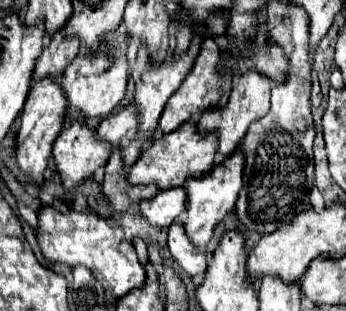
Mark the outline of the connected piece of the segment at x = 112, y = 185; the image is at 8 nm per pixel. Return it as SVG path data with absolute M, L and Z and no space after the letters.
M115 148L111 152L111 158L105 164L105 180L103 180L103 192L111 200L113 208L117 212L129 208L129 204L141 202L145 198L153 198L159 188L155 184L147 184L147 188L131 188L127 184L127 172L123 170L123 158L121 152Z

